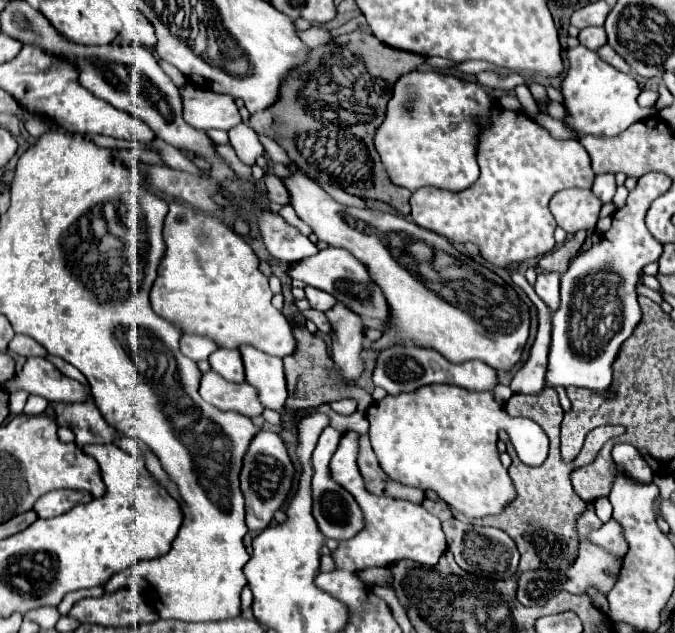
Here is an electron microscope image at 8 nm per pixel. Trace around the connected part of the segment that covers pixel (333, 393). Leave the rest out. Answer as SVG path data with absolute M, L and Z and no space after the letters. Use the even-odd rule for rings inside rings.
M290 319L290 325L294 329L294 337L296 337L296 351L294 355L284 357L284 371L286 371L286 381L288 381L288 399L286 399L286 407L290 409L310 409L310 407L318 407L330 401L338 401L344 397L352 397L358 401L358 411L364 413L368 409L368 405L372 403L370 393L366 393L364 389L360 389L358 385L348 387L346 383L340 383L334 375L332 375L332 359L328 355L326 343L322 341L322 337L310 333L302 323L296 323L294 319Z

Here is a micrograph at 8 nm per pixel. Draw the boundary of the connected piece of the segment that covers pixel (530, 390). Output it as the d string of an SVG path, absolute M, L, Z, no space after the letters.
M550 333L536 335L536 341L530 349L530 359L520 367L514 375L510 389L514 393L536 395L546 387L546 367L548 367L548 347L550 347Z

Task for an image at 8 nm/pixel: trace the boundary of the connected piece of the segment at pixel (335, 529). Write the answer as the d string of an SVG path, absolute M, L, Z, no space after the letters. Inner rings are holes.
M326 427L322 431L322 435L320 435L320 439L318 439L318 445L316 445L314 453L312 453L312 467L314 467L314 477L312 477L314 505L312 505L312 515L314 515L320 531L326 537L336 539L336 541L346 541L346 539L352 539L364 527L364 517L362 517L362 511L360 511L356 499L342 485L338 485L330 475L328 463L330 463L332 455L338 449L340 437L342 437L340 431L336 431L334 427Z

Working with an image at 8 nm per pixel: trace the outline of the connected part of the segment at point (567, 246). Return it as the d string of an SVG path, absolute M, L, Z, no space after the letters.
M586 231L574 233L574 237L570 237L562 247L558 247L558 249L550 251L548 255L540 257L538 259L538 267L542 271L558 271L558 273L564 273L566 267L570 265L570 259L580 251L584 239L586 239Z

